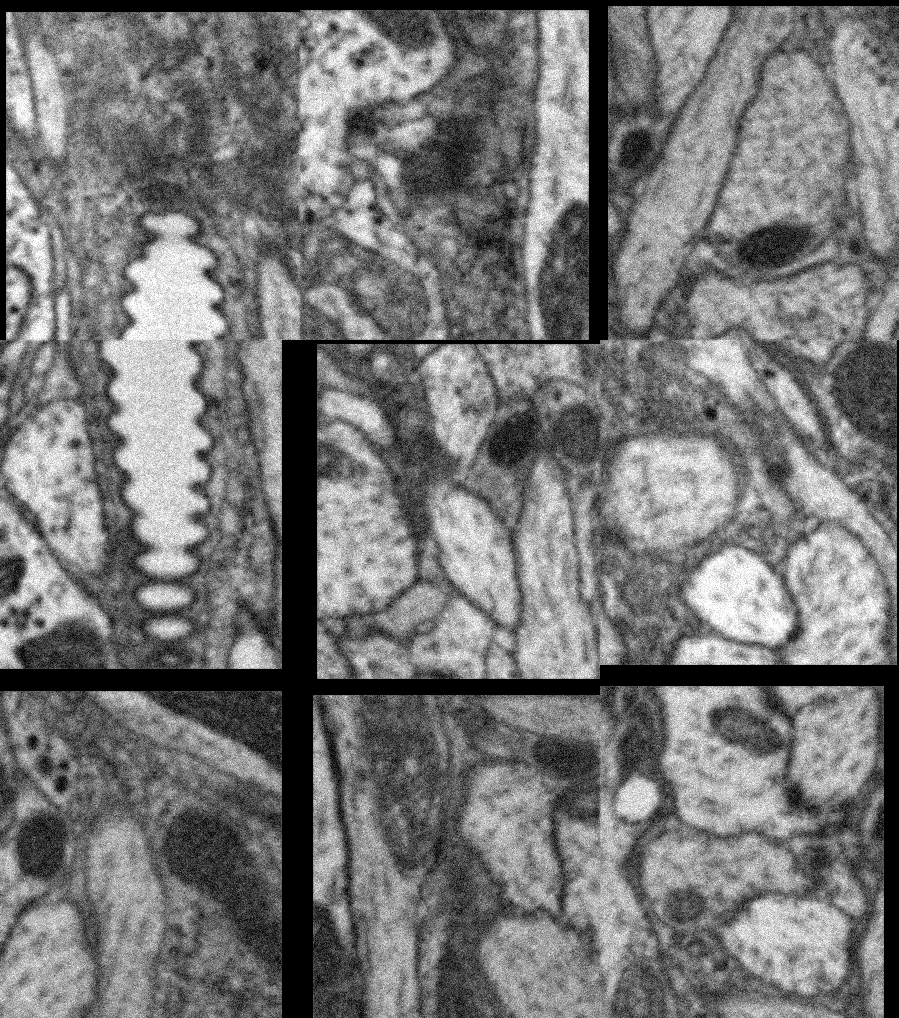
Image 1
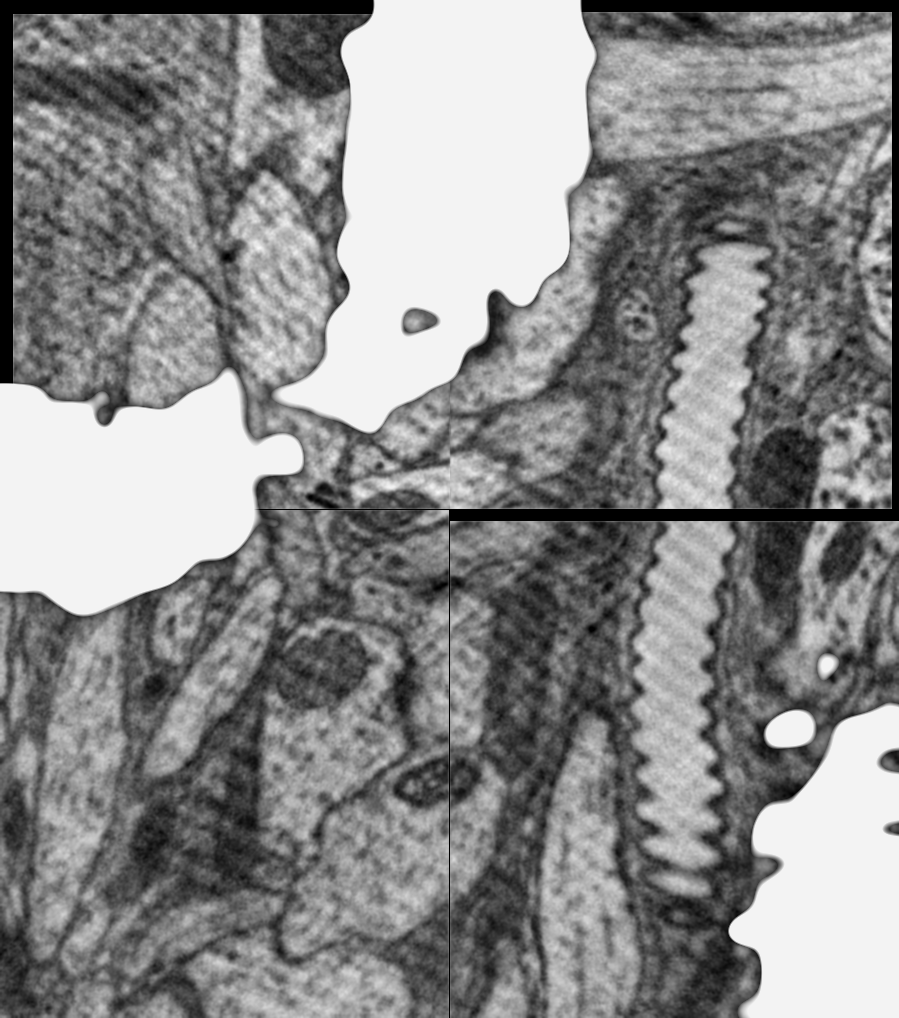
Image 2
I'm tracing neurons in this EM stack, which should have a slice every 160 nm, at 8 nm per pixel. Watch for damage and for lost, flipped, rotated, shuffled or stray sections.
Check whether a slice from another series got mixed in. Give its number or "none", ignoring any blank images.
none

